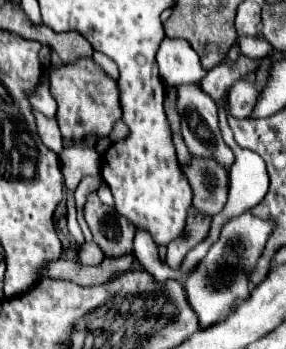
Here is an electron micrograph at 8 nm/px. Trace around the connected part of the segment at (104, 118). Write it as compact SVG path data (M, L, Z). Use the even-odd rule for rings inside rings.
M77 59L75 63L61 65L59 69L49 71L51 93L57 101L57 121L61 135L67 139L81 139L87 133L109 137L115 121L121 119L119 87L109 79L93 59Z

